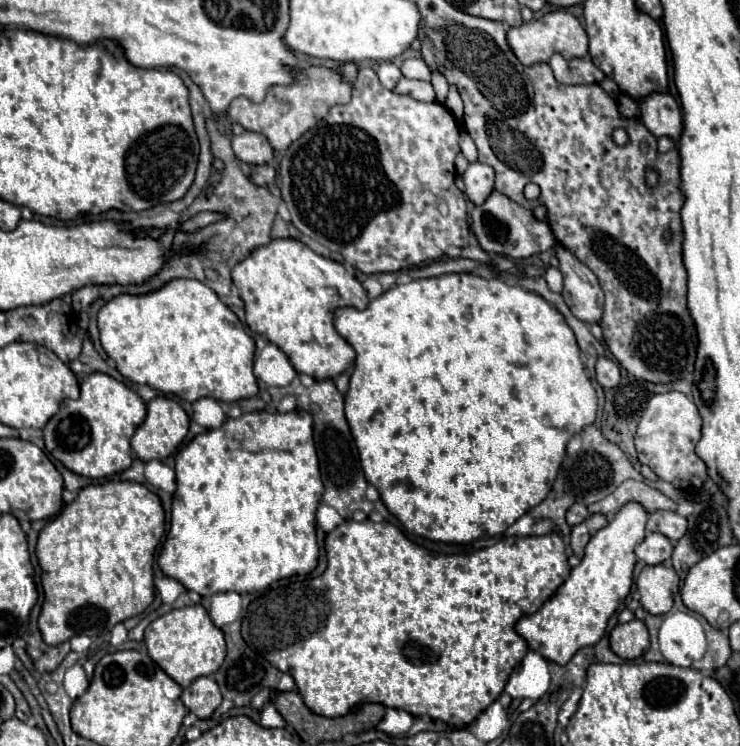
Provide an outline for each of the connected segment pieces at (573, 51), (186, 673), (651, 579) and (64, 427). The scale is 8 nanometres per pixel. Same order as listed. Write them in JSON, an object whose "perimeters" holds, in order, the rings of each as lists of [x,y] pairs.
{"perimeters":[[[[553,10],[539,20],[531,20],[517,28],[511,28],[507,32],[507,40],[509,40],[515,56],[525,66],[537,64],[537,62],[547,62],[553,56],[553,52],[561,52],[561,56],[565,56],[567,60],[583,58],[587,54],[587,32],[583,30],[581,22],[567,10]]],[[[201,604],[171,610],[151,622],[145,630],[145,646],[149,656],[183,688],[201,676],[211,676],[225,660],[223,632],[209,620],[209,614]]],[[[663,564],[645,566],[637,576],[637,590],[641,596],[641,606],[649,614],[667,614],[673,606],[673,596],[679,590],[679,576],[673,568]]],[[[95,372],[81,382],[81,396],[77,400],[65,400],[59,412],[47,422],[47,426],[43,428],[43,440],[47,452],[51,452],[51,456],[71,472],[87,478],[107,478],[131,466],[133,458],[129,440],[143,420],[145,420],[145,402],[123,382],[117,382],[107,374]]]]}

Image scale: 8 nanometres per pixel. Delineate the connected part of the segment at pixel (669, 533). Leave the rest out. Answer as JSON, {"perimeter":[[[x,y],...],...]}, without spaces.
{"perimeter":[[[657,510],[657,512],[649,514],[647,530],[649,532],[661,532],[669,540],[679,540],[687,532],[687,518],[679,516],[677,512]]]}

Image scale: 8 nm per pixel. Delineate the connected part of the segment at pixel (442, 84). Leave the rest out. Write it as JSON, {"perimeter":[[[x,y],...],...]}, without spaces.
{"perimeter":[[[433,70],[431,74],[433,74],[433,78],[431,78],[431,84],[433,84],[435,92],[437,92],[437,100],[445,102],[445,98],[447,98],[447,88],[449,88],[449,84],[447,84],[445,76],[443,76],[443,74],[439,72],[439,70]]]}

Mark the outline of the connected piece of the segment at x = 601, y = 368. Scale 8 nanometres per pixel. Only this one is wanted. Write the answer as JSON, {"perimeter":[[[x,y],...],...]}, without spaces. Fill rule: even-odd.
{"perimeter":[[[599,356],[597,358],[595,372],[597,372],[597,382],[603,388],[615,388],[619,384],[619,380],[621,380],[619,366],[611,358],[607,358],[607,356]]]}

